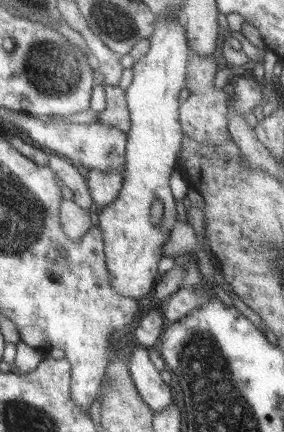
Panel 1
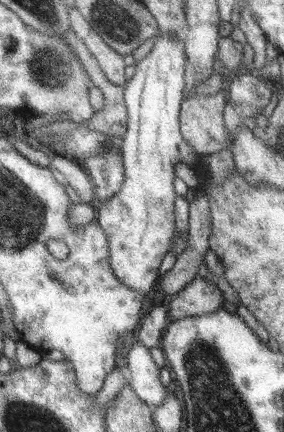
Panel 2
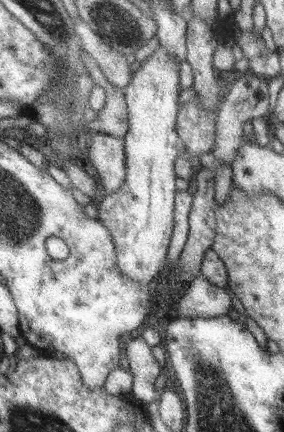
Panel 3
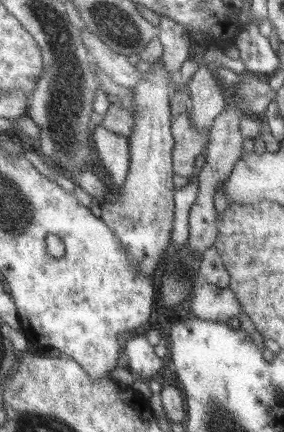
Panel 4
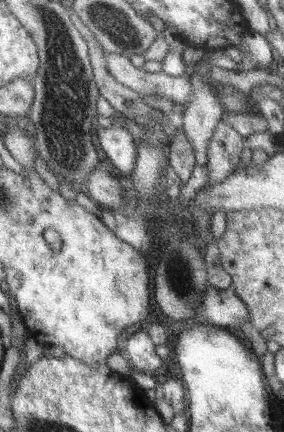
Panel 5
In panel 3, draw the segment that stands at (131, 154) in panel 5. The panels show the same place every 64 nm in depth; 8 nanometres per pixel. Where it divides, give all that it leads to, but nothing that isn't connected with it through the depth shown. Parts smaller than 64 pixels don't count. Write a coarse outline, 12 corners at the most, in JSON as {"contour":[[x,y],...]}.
{"contour":[[91,134],[89,164],[99,198],[125,182],[123,138]]}

